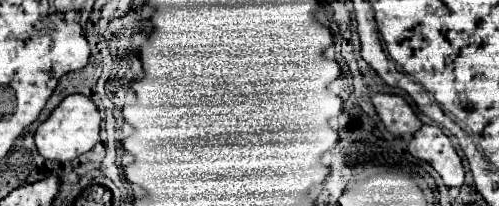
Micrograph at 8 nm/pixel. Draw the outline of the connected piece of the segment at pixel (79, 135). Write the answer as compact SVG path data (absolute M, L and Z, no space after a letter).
M69 95L65 97L55 111L37 127L35 145L45 159L53 161L73 161L75 157L91 151L99 143L99 111L95 103L85 95Z

